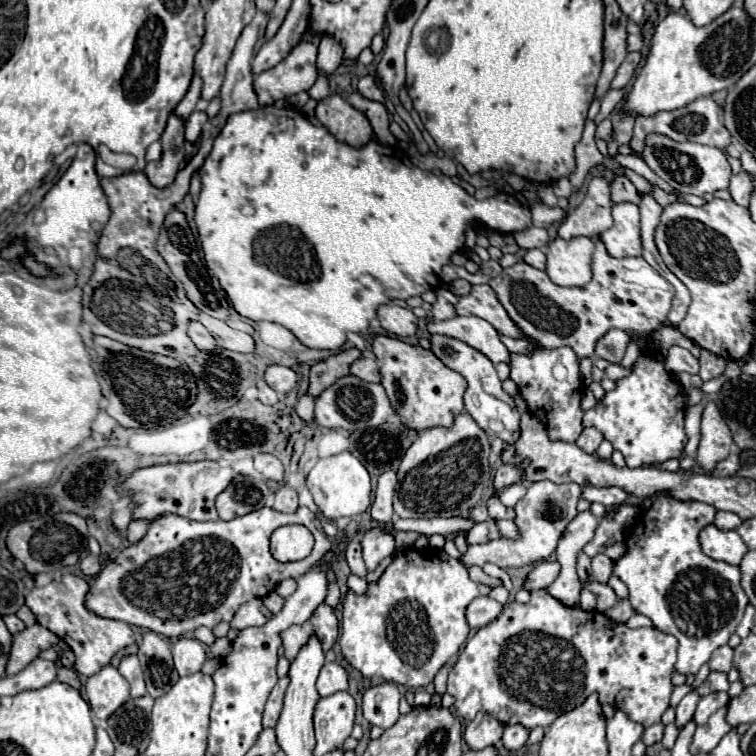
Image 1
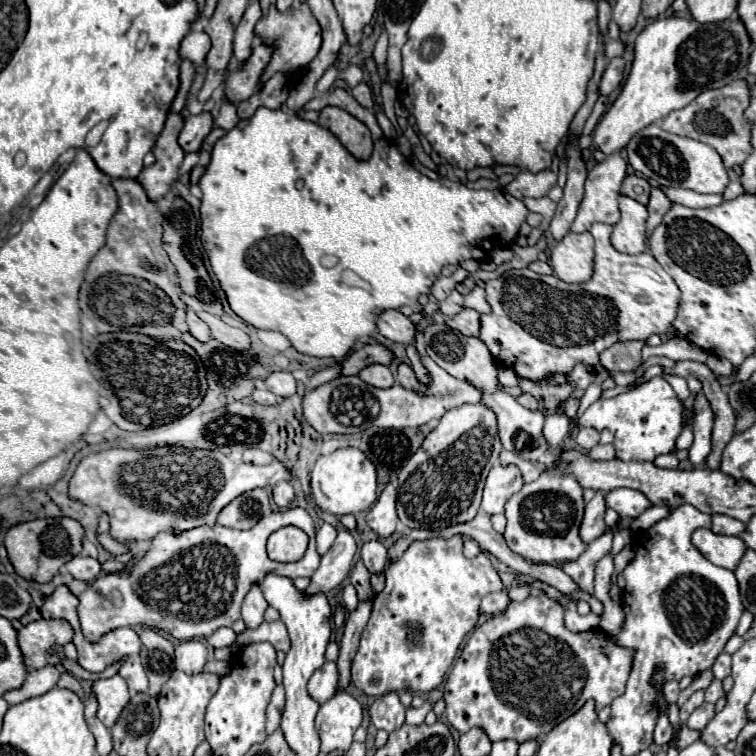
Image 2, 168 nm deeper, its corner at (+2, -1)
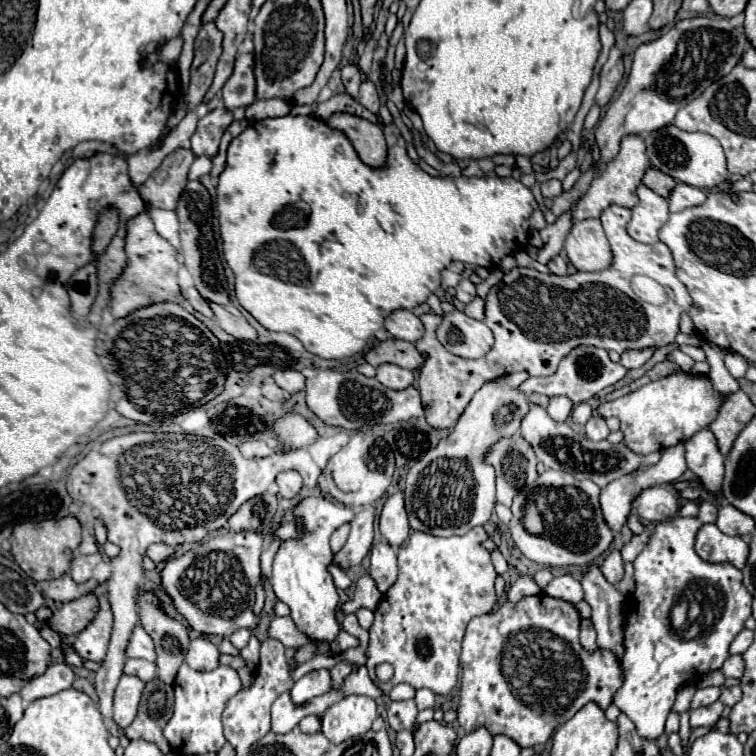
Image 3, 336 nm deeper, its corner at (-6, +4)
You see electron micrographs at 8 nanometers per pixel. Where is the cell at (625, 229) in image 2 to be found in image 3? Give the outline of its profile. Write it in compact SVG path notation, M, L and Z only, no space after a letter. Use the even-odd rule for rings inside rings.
M648 186L638 188L638 206L632 208L632 220L628 224L628 234L644 244L658 242L658 230L668 222L670 210L668 200L652 192Z

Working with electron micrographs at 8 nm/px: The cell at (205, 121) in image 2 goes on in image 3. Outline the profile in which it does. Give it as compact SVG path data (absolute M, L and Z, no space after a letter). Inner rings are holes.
M216 108L208 112L196 126L196 132L192 136L192 152L196 156L214 158L218 154L220 138L224 130L232 124L232 120L232 112L226 108Z

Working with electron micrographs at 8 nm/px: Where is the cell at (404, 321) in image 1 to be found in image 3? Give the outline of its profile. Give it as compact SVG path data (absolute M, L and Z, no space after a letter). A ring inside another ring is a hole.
M396 310L392 312L386 322L384 328L398 340L408 340L408 342L416 342L424 336L424 326L420 322L418 316L414 316L410 310Z

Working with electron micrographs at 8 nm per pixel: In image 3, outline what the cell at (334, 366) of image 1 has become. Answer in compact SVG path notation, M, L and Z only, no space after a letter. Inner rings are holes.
M396 338L380 342L364 358L372 366L380 366L384 362L390 362L390 364L396 364L396 366L408 368L408 370L416 370L426 362L426 354L418 352L412 342L396 340Z

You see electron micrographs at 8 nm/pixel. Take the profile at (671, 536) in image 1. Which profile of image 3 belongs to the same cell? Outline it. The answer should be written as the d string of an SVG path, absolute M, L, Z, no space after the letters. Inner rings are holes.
M704 500L700 504L700 514L696 518L682 518L676 516L672 520L660 522L654 526L648 544L634 560L634 604L628 614L626 622L626 636L624 636L624 684L614 694L612 704L616 704L634 724L640 736L656 740L664 732L664 722L672 710L676 692L682 684L700 680L698 676L704 676L712 670L722 668L724 660L730 656L728 648L736 634L744 628L746 618L752 614L752 596L742 584L742 572L734 568L732 564L708 564L700 560L700 556L694 552L694 538L702 524L716 520L716 504ZM674 610L680 610L684 614L672 614Z

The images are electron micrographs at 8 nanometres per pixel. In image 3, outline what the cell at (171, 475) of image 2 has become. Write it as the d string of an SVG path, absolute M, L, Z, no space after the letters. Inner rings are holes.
M132 432L132 434L124 434L124 436L116 436L116 438L110 438L110 440L106 440L106 442L102 442L98 448L94 448L88 456L84 456L74 468L72 468L72 472L70 472L70 476L68 476L68 494L74 498L74 500L78 500L78 502L82 502L82 504L88 504L88 506L92 506L92 508L96 508L98 510L98 518L104 522L104 526L106 526L106 530L108 530L108 542L112 542L112 544L116 544L116 546L120 546L120 554L116 556L116 558L112 558L110 560L110 566L112 566L112 574L110 574L110 578L108 578L108 582L106 582L106 598L108 598L108 602L110 602L110 610L112 610L112 616L114 616L114 626L112 626L112 638L110 638L110 644L108 644L108 652L106 652L106 658L102 660L102 664L100 664L100 668L96 670L96 678L94 678L94 686L96 686L96 694L98 694L98 698L100 698L100 712L102 712L102 716L104 718L112 718L112 698L114 698L114 690L116 690L116 684L118 684L118 680L120 680L120 676L122 676L122 668L124 668L124 662L126 662L126 646L128 646L128 640L130 640L130 636L132 636L132 632L134 632L134 626L136 626L136 622L138 622L138 612L136 612L136 590L138 590L138 586L140 586L140 582L142 582L142 578L144 578L144 568L142 568L142 558L144 558L144 554L146 554L146 548L150 546L150 544L154 544L154 542L166 542L166 544L170 544L170 546L176 546L176 544L198 544L198 542L202 542L206 536L210 536L210 534L214 534L216 530L220 530L220 528L224 528L226 526L226 522L228 522L228 518L234 514L234 512L238 512L238 508L246 502L246 500L250 500L250 498L254 498L254 496L260 496L260 494L264 494L266 490L268 490L268 486L274 482L274 478L276 478L276 474L278 472L282 472L284 468L294 468L294 470L298 470L300 474L302 474L302 478L304 478L304 484L306 486L310 486L310 488L314 488L316 484L318 484L318 476L322 474L322 470L316 466L316 462L312 460L312 456L310 456L310 452L306 450L306 448L300 448L300 450L296 450L296 452L286 452L286 454L272 454L274 450L274 445L278 446L278 443L269 443L265 446L262 446L259 456L262 454L266 454L262 456L262 458L252 458L252 460L248 460L248 458L244 458L242 454L240 454L240 446L242 444L230 444L230 442L226 442L226 440L212 440L212 438L202 438L202 436L194 436L194 434L172 434L172 432L168 432L168 434L164 434L164 432Z

